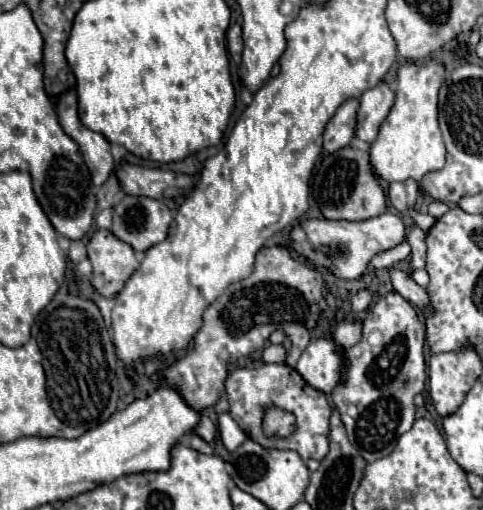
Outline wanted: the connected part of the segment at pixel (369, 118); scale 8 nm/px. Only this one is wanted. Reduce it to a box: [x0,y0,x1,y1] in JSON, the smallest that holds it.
[356,83,394,143]

